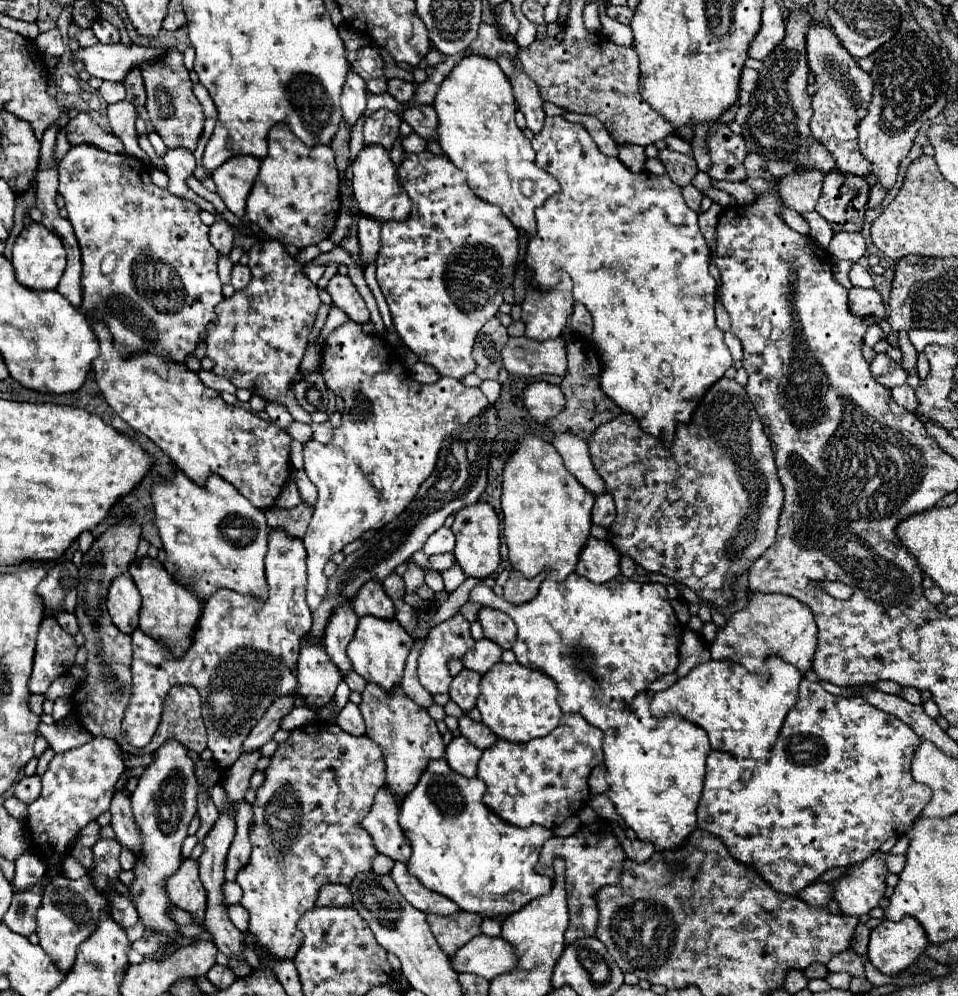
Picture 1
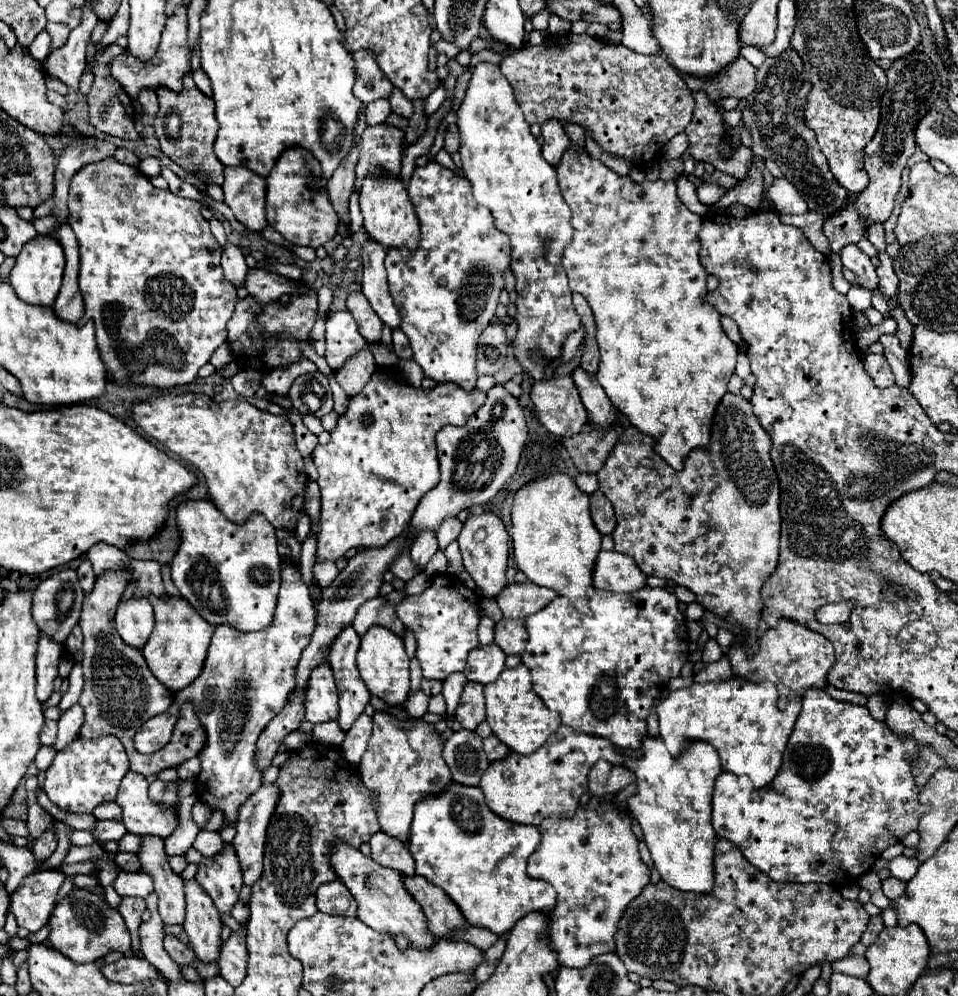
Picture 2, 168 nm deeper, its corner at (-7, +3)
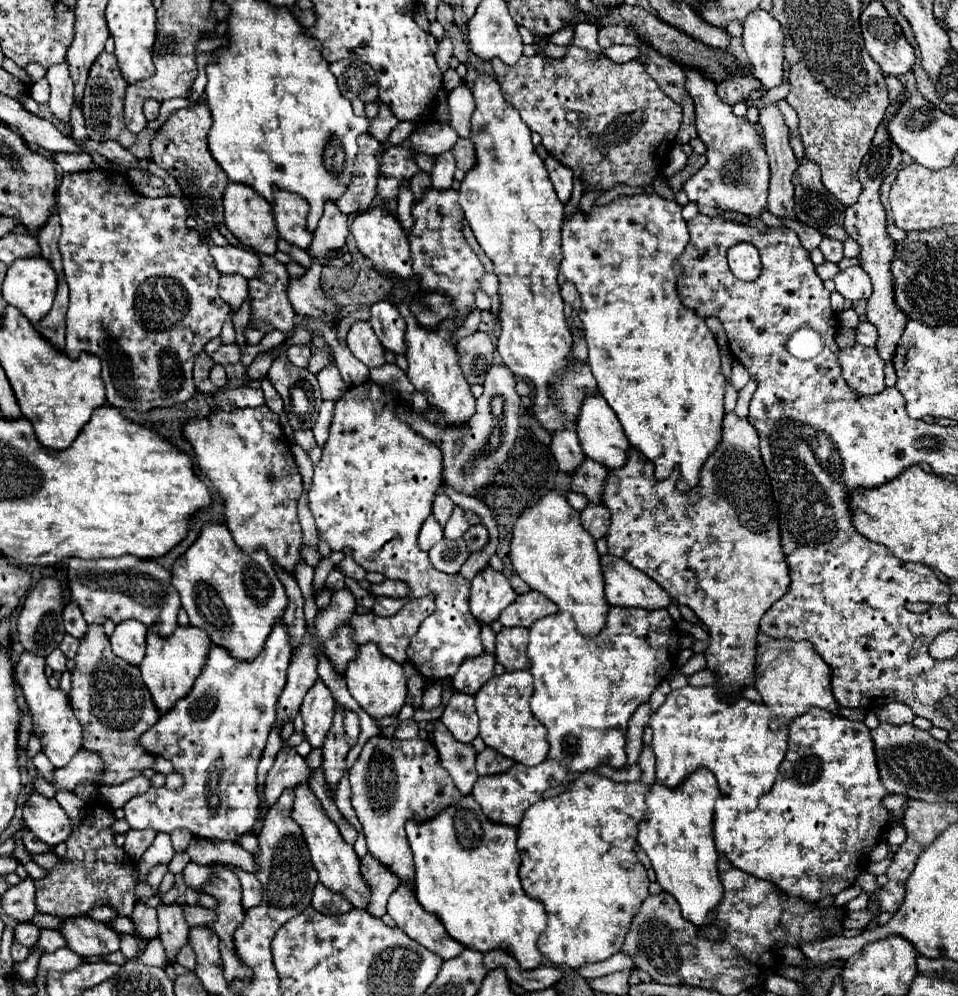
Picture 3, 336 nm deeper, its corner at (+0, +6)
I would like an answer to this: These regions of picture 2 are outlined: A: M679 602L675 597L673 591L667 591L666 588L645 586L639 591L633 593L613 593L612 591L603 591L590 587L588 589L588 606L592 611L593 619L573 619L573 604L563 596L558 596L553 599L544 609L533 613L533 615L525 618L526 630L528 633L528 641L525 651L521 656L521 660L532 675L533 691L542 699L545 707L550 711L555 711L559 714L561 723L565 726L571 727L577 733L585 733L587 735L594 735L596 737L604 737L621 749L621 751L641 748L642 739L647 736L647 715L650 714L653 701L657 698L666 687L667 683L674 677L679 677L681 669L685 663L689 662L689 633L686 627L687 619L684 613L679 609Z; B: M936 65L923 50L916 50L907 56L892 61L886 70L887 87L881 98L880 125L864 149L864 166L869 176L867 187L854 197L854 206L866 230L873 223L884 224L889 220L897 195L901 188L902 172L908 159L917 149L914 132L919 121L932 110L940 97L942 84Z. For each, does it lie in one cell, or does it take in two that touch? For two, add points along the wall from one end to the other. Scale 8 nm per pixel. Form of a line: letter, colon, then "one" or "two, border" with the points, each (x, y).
A: one
B: one

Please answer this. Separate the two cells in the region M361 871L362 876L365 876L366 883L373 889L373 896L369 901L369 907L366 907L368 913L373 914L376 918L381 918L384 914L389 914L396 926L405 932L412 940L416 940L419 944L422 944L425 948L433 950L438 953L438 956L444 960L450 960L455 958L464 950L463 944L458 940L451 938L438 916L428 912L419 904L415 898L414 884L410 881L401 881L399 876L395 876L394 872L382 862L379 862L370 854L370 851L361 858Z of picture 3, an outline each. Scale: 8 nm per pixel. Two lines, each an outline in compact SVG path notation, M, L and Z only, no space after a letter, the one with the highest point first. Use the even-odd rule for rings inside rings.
M370 851L361 858L362 876L365 876L366 883L373 889L373 896L366 907L368 913L376 918L381 918L387 914L387 902L394 889L400 884L401 878L395 876L394 872L382 862L379 862L370 854Z
M400 881L400 884L394 889L393 895L389 896L387 914L393 918L396 926L400 928L402 932L405 932L408 937L412 938L412 940L416 940L416 942L419 942L419 944L422 944L425 948L438 953L438 956L444 960L455 958L464 950L463 944L449 936L444 924L439 921L438 916L428 912L422 907L422 904L419 904L415 898L414 884L411 884L410 881Z

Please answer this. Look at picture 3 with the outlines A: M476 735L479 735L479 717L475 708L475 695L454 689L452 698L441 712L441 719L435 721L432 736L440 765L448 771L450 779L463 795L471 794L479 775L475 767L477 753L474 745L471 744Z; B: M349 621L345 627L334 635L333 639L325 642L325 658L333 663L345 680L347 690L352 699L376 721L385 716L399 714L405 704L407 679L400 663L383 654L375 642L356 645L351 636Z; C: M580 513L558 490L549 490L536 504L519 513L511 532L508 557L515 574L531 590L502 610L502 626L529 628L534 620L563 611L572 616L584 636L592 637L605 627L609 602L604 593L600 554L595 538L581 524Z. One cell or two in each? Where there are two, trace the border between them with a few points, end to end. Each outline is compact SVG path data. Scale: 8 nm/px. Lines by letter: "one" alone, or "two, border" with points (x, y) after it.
A: two, border (441, 719), (440, 721), (443, 725), (458, 740), (470, 743)
B: two, border (358, 645), (354, 657), (345, 667), (344, 674)
C: two, border (531, 589), (535, 589), (551, 599), (557, 605), (558, 611)

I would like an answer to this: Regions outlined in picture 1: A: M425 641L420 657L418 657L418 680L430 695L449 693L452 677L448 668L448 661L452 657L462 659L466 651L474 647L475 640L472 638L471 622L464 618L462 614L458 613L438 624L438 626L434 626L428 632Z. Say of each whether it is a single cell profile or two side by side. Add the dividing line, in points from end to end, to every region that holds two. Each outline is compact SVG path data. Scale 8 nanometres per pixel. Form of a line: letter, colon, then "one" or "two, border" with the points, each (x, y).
A: one

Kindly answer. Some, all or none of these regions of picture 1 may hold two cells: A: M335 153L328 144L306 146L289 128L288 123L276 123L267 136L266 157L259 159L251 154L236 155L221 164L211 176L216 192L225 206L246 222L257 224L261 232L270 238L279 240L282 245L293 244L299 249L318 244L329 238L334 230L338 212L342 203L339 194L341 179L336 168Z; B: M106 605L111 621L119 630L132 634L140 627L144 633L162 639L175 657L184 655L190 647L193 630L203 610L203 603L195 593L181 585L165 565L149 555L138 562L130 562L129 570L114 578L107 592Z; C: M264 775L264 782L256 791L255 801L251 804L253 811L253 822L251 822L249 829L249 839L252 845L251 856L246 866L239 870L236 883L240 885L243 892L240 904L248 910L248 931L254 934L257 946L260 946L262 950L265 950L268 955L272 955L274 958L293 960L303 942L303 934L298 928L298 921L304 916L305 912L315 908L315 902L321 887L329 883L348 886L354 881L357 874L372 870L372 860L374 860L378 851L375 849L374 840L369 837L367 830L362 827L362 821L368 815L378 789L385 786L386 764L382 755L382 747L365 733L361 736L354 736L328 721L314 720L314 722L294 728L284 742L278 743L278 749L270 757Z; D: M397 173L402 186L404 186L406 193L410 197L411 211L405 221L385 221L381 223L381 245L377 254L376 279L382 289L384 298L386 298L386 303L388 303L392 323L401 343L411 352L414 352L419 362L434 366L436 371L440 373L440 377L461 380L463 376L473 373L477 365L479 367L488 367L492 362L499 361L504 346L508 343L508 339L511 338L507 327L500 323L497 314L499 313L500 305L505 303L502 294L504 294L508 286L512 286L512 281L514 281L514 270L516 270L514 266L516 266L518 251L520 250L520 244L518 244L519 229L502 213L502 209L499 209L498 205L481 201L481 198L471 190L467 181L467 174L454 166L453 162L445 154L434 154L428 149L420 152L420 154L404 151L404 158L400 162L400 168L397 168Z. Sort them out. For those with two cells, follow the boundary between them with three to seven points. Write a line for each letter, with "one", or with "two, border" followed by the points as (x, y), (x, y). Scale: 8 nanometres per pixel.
A: two, border (261, 159), (259, 169), (245, 199), (244, 217)
B: two, border (127, 572), (133, 580), (140, 597), (138, 610), (139, 626)
C: one
D: two, border (496, 316), (494, 315), (475, 336), (470, 354), (476, 365)

